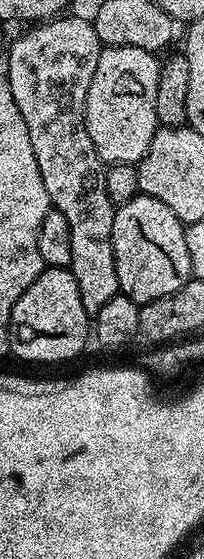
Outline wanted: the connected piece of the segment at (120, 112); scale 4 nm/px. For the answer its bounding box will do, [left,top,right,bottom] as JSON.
[87,46,160,166]

